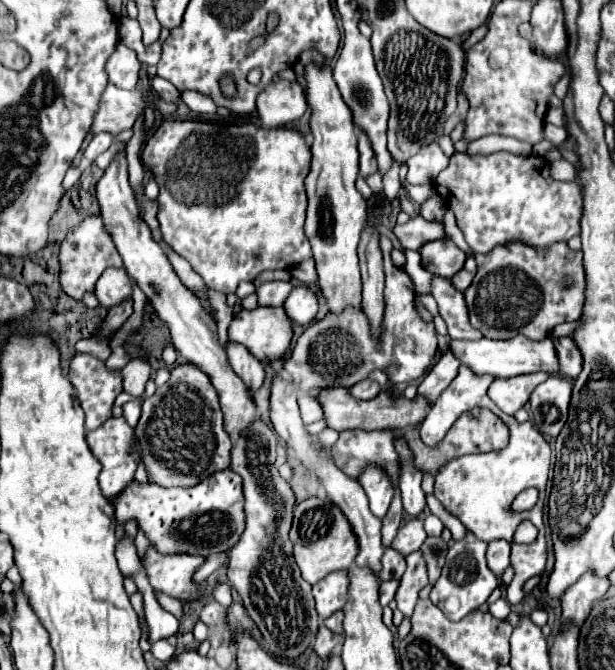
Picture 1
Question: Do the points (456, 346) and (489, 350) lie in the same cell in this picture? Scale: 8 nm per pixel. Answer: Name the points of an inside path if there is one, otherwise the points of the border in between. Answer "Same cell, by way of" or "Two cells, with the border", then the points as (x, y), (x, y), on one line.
Same cell, by way of (461, 345)

